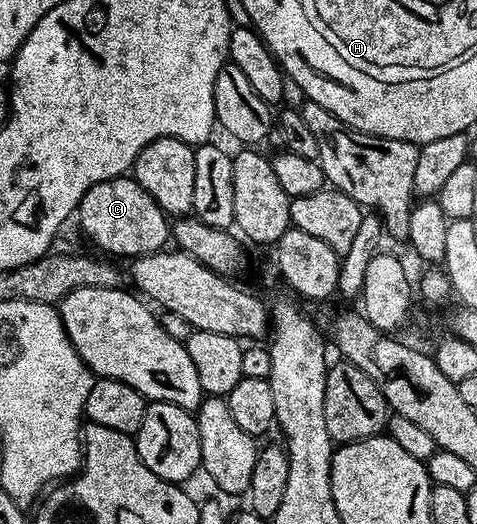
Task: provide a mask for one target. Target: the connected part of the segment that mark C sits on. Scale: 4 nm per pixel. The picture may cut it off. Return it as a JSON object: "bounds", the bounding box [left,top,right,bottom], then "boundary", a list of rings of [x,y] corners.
{"bounds":[77,177,169,260],"boundary":[[[134,177],[101,181],[85,193],[77,210],[80,213],[82,234],[91,238],[108,256],[127,255],[128,260],[162,251],[169,243],[169,219],[165,212],[141,189]]]}

